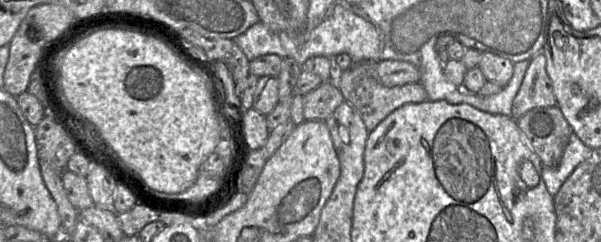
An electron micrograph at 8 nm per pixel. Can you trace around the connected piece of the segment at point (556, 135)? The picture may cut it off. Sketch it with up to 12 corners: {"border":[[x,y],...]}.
{"border":[[557,105],[515,120],[542,164],[558,165],[574,133]]}

